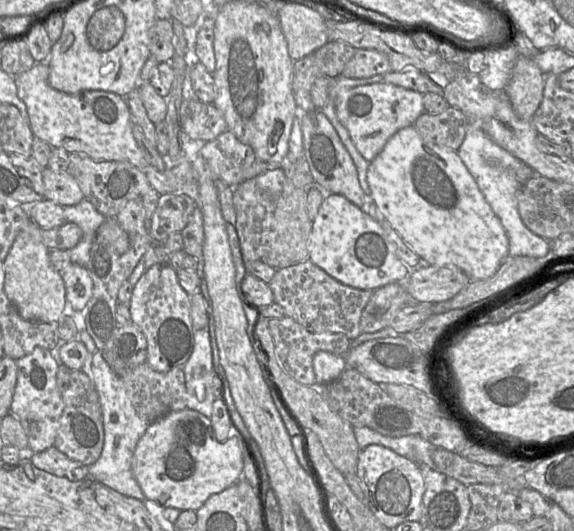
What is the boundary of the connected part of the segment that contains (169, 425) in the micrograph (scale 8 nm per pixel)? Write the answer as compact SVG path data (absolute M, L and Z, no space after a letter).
M185 408L171 412L149 425L134 451L132 472L146 499L165 508L197 511L210 496L224 491L242 478L244 449L247 449L244 440L233 423L229 439L219 442L214 437L210 418Z

